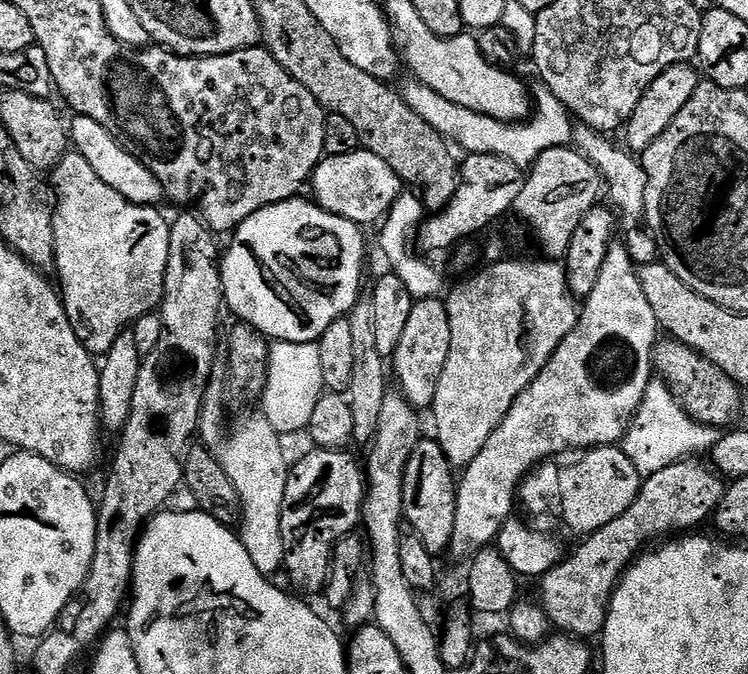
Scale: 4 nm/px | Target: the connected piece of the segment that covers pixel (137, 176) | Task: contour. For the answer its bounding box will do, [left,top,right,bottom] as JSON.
[71,115,165,206]

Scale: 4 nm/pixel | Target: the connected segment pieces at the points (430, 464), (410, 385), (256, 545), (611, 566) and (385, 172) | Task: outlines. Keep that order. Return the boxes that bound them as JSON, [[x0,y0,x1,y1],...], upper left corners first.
[[402,438,458,558],[392,297,450,410],[197,380,290,577],[538,458,726,638],[310,150,402,226]]

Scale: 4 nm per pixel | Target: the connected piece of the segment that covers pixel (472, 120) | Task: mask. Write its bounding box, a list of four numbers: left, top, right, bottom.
[402,82,574,170]

